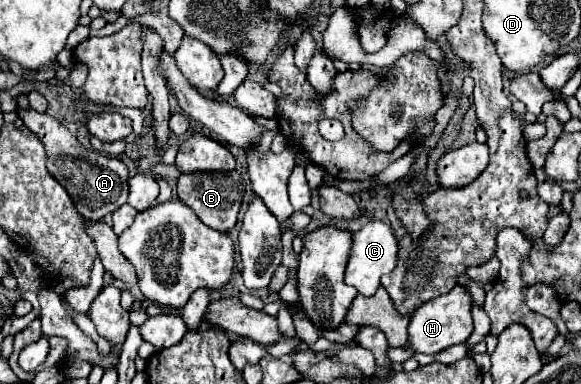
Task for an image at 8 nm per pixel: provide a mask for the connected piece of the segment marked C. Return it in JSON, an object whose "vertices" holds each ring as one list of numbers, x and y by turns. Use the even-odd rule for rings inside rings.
{"vertices":[[367,222,359,232,353,234,353,246,349,252,347,268,345,268,345,284,351,284,357,288,363,296,373,296,379,288,381,276,389,274,397,264,397,240,391,232,391,228,385,222]]}

